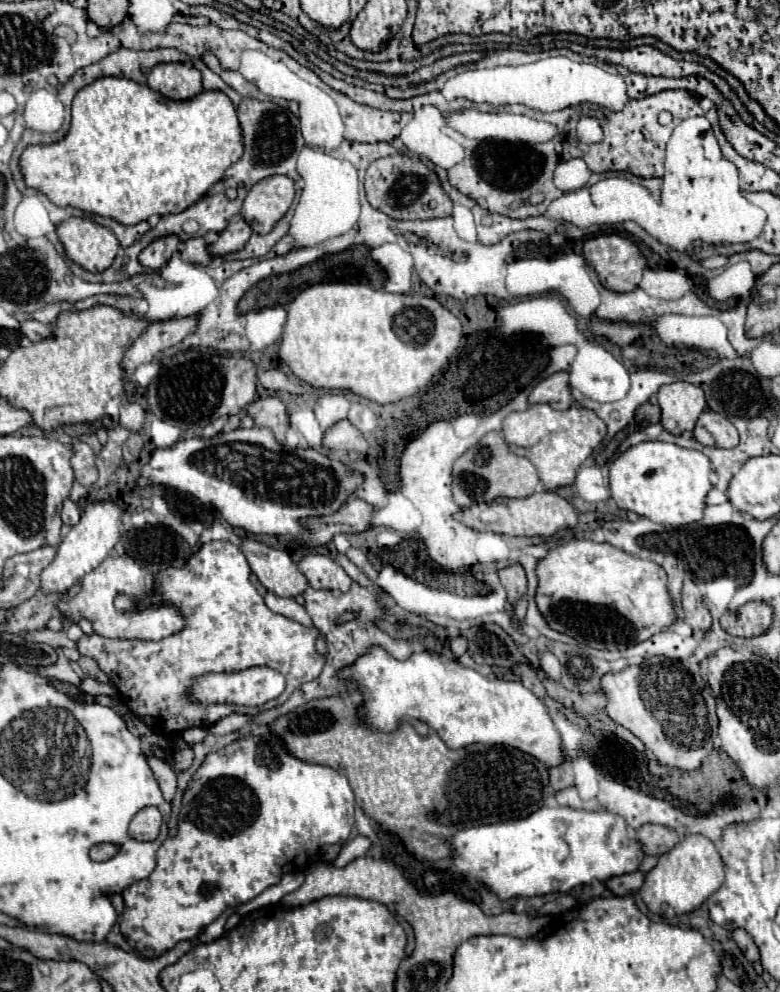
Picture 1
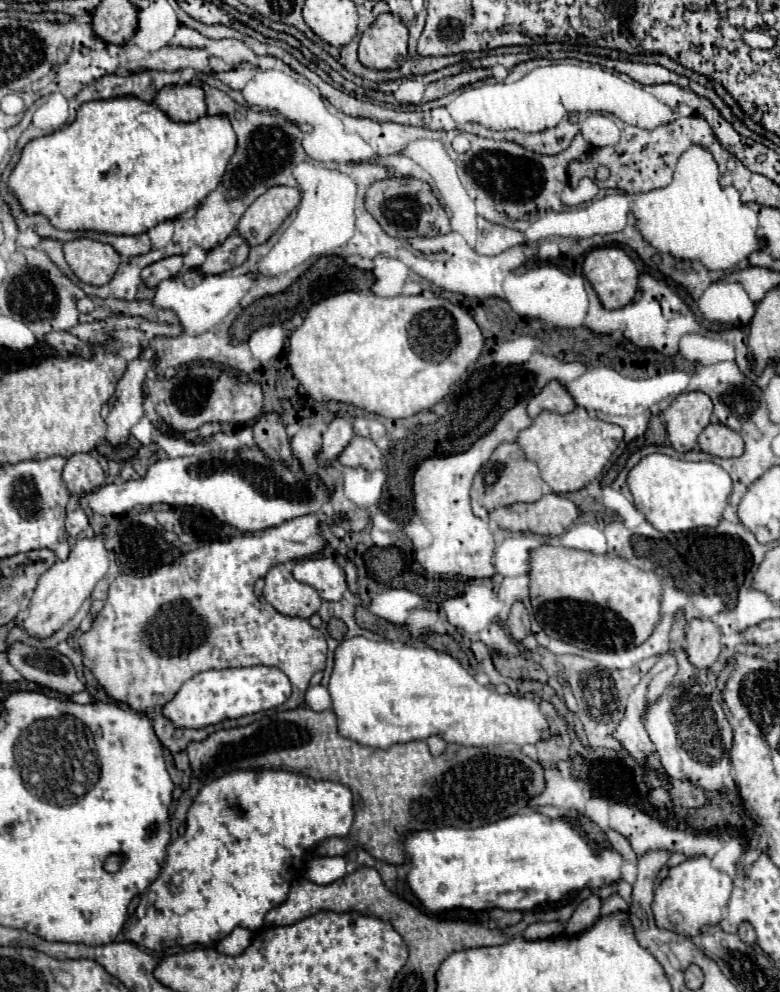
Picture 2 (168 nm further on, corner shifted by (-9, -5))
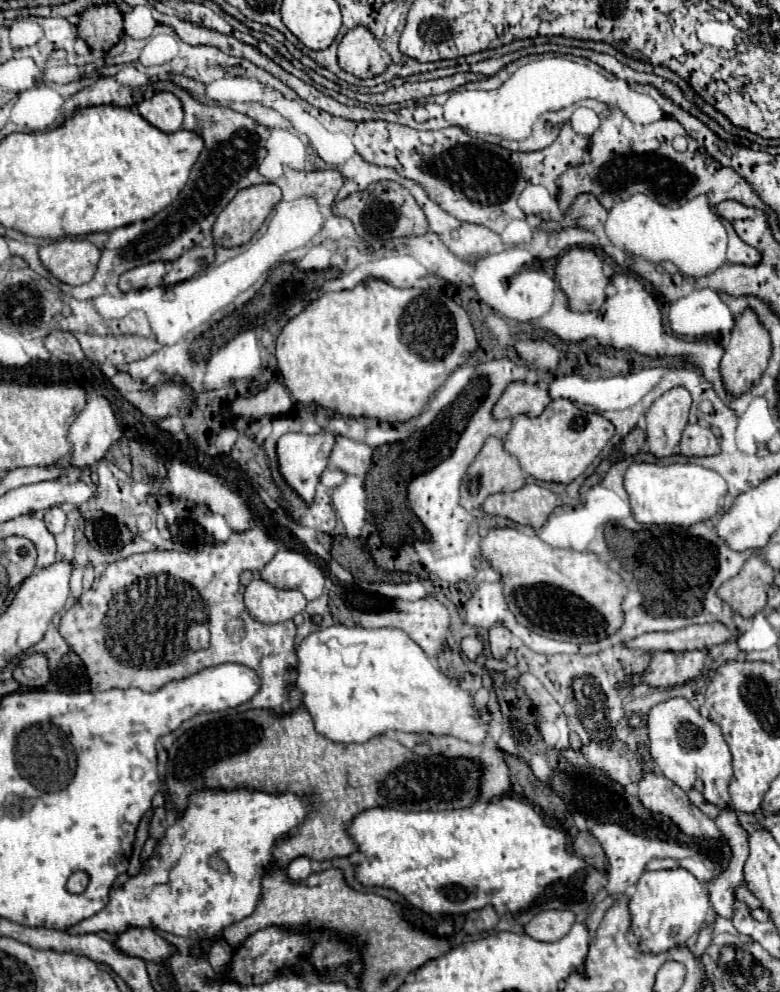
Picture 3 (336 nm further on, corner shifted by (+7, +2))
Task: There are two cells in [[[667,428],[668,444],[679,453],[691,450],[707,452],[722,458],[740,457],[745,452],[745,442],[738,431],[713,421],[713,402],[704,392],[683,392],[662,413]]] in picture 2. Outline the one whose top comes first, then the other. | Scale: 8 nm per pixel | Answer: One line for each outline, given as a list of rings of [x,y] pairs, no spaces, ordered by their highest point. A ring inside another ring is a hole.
[[[683,392],[662,413],[668,444],[679,453],[697,450],[702,430],[713,422],[713,402],[704,392]]]
[[[716,421],[702,430],[697,445],[700,451],[722,458],[740,457],[745,452],[745,442],[738,431]]]

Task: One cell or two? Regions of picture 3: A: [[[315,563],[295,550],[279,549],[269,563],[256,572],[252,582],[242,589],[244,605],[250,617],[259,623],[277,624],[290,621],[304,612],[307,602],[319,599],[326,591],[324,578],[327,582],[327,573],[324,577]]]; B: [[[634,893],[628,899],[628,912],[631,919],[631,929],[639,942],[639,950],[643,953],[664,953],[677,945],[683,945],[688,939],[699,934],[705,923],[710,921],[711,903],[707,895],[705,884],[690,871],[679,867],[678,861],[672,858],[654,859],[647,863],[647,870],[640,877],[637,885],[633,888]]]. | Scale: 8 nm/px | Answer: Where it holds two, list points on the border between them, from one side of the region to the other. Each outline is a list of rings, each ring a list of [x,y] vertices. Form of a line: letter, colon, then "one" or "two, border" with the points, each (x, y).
A: two, border (256, 572), (260, 578), (278, 588), (296, 588), (307, 601)
B: two, border (679, 867), (663, 869), (647, 870)

